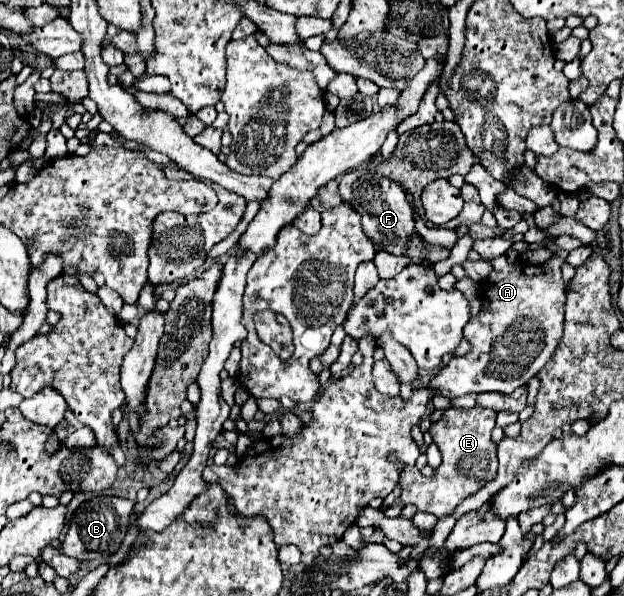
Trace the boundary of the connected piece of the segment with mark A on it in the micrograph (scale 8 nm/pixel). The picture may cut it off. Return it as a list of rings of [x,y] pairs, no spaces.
[[[505,255],[491,261],[495,267],[493,273],[487,277],[483,285],[483,305],[475,319],[471,319],[463,333],[465,339],[471,343],[471,353],[465,357],[455,357],[449,365],[445,365],[431,381],[429,389],[433,395],[443,395],[447,399],[457,399],[467,393],[485,393],[485,391],[497,391],[497,393],[513,393],[517,387],[527,385],[531,377],[535,377],[545,363],[553,357],[561,333],[563,333],[563,315],[565,315],[565,283],[561,279],[561,265],[563,259],[551,257],[543,265],[509,265]]]

